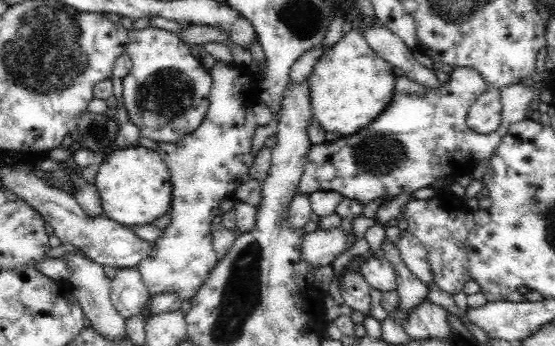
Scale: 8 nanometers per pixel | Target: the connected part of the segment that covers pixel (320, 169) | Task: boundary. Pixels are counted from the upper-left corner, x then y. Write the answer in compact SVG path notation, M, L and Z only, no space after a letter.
M454 66L446 82L440 82L436 88L423 86L406 76L397 78L394 82L392 100L385 110L382 110L370 124L364 125L356 134L346 136L330 136L321 143L312 143L306 155L303 176L298 193L313 193L316 191L332 191L340 193L343 198L356 200L360 204L374 202L377 198L388 200L398 194L409 194L414 191L432 187L435 182L461 176L471 176L482 160L488 160L506 136L509 126L528 119L528 108L538 94L526 84L508 84L500 88L500 103L502 113L500 125L496 130L481 135L466 125L470 106L489 90L489 83L478 70L466 66Z

